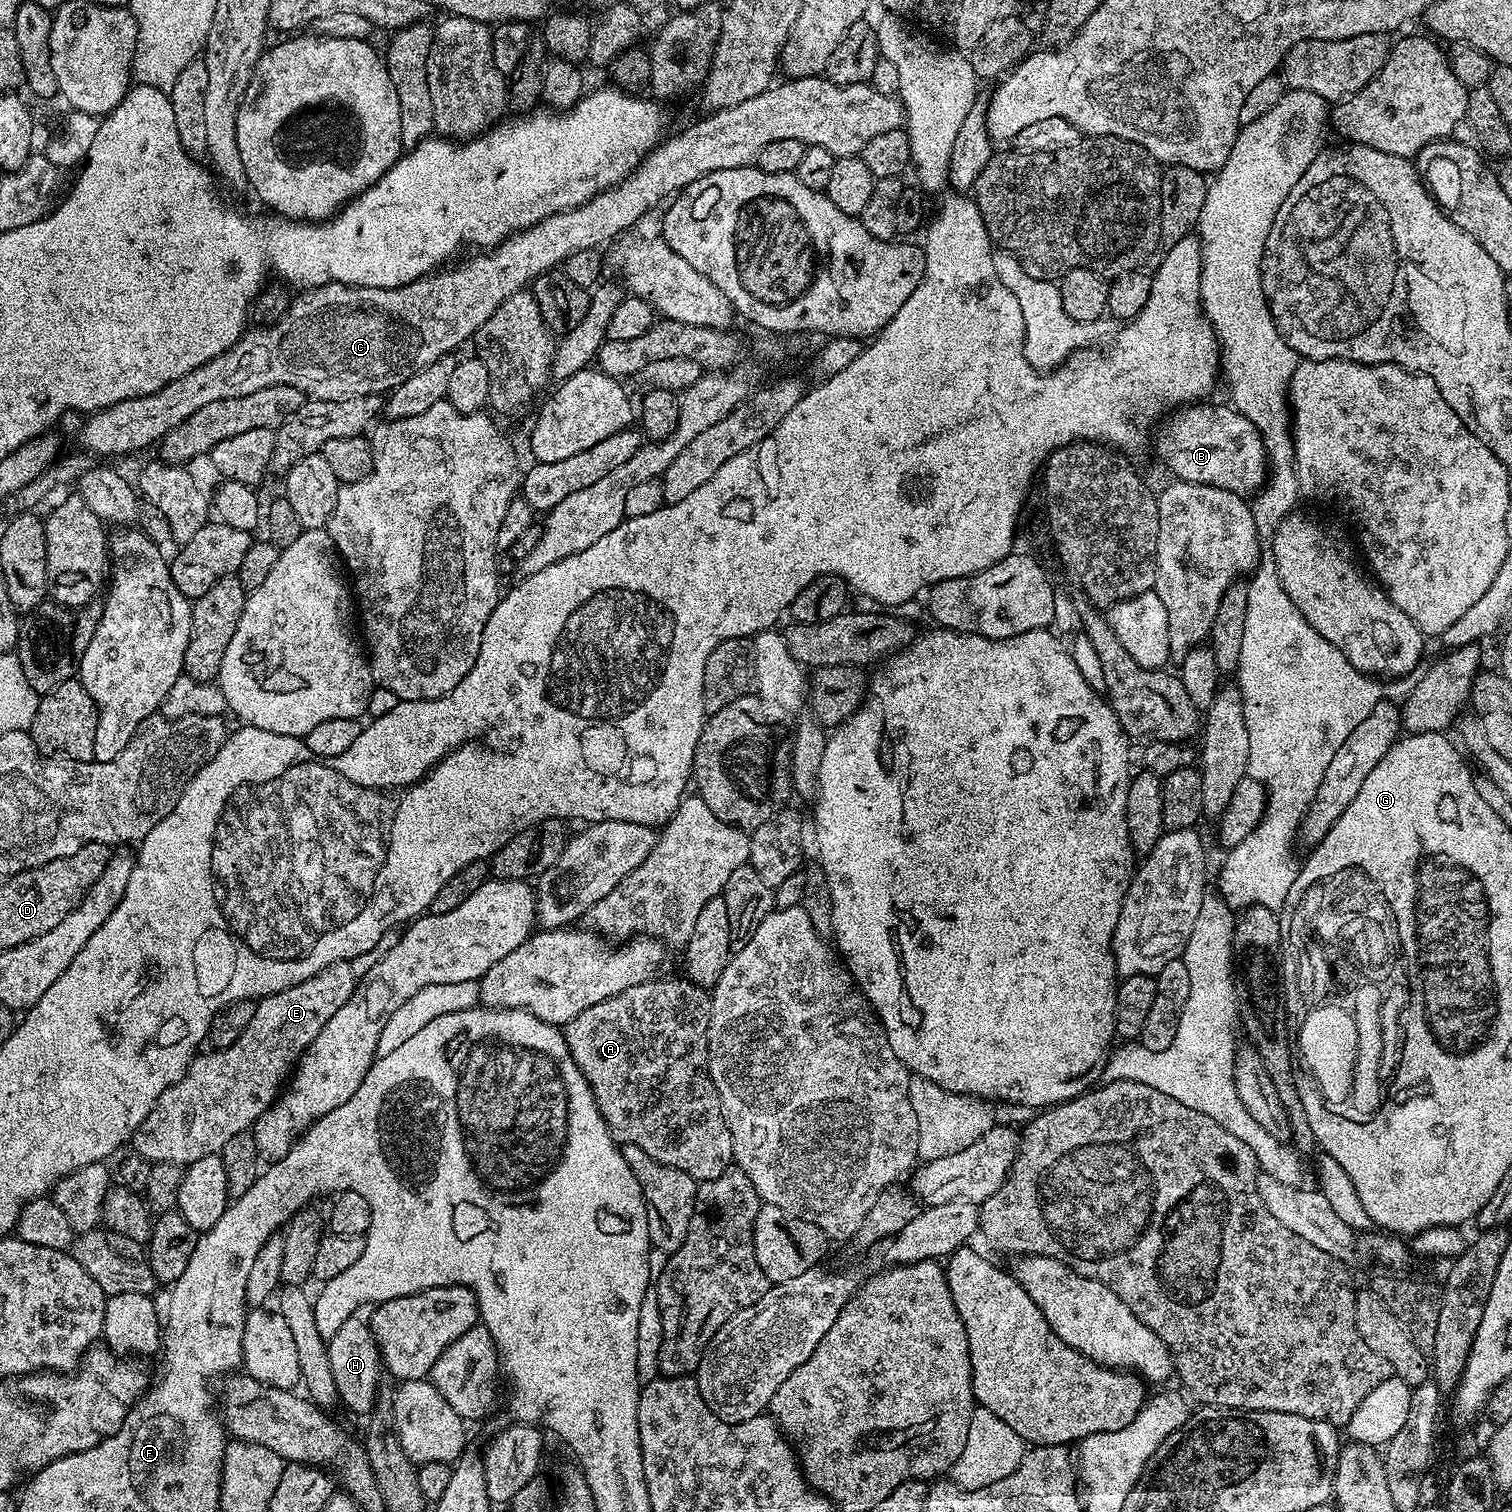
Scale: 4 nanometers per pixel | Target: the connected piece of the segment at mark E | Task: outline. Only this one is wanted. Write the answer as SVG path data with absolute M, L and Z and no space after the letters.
M340 960L306 978L306 982L298 982L298 986L263 997L256 1005L254 1018L250 1018L250 1026L234 1046L197 1055L184 1077L158 1098L130 1141L131 1147L136 1147L135 1155L153 1164L187 1166L198 1162L198 1158L219 1154L234 1134L249 1131L277 1099L280 1083L289 1079L290 1069L310 1042L318 1038L322 1026L354 994L357 983L357 969L349 961Z

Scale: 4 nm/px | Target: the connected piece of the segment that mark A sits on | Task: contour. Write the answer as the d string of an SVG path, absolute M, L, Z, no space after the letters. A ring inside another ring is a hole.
M687 978L664 979L630 986L622 990L622 994L582 1010L578 1018L563 1025L564 1040L617 1144L642 1146L650 1158L674 1166L674 1170L682 1170L698 1182L713 1180L733 1167L734 1161L730 1130L724 1120L718 1090L708 1073L712 998L709 989L701 988Z

